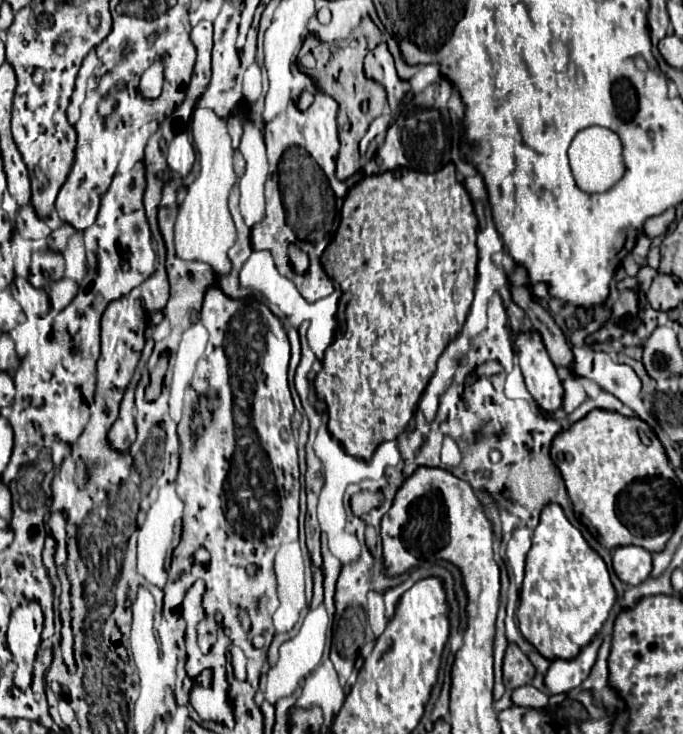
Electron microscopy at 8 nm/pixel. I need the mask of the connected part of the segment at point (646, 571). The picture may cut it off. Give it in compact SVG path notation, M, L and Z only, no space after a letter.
M617 547L613 553L613 571L625 585L639 585L651 575L651 553L643 547Z

